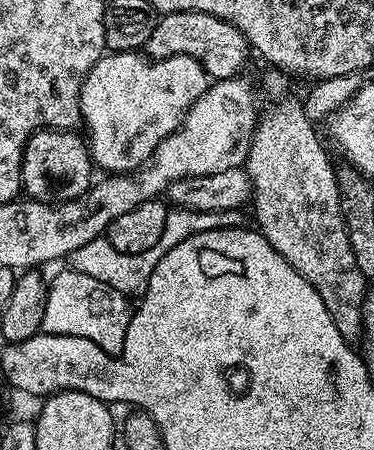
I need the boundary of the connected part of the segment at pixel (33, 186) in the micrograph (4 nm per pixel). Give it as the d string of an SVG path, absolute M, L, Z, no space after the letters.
M43 128L27 140L23 151L22 187L32 200L62 202L85 195L93 183L93 161L85 140L78 131Z

